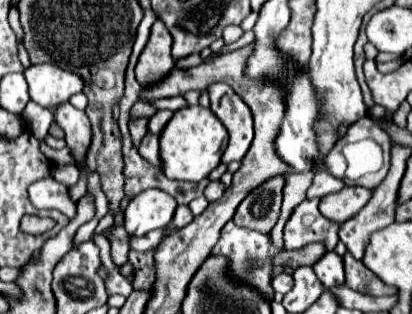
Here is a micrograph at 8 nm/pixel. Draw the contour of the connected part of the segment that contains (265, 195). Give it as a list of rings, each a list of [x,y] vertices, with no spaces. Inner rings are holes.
[[[282,175],[268,179],[266,183],[262,183],[246,195],[246,199],[238,205],[234,217],[244,217],[244,227],[250,227],[260,233],[270,233],[280,215],[282,187]]]

